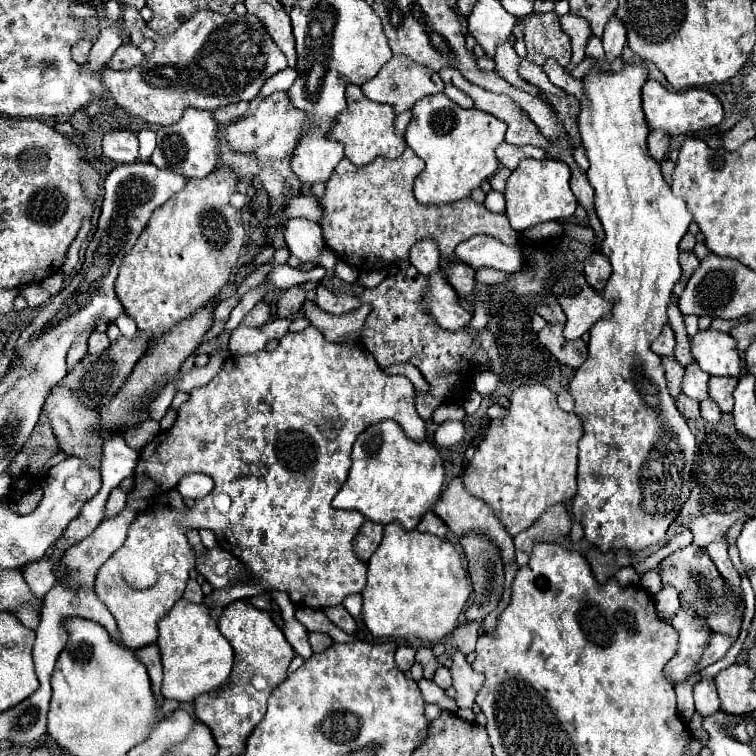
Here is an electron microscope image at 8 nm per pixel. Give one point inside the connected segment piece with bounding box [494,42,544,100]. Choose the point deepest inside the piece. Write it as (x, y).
(507, 60)

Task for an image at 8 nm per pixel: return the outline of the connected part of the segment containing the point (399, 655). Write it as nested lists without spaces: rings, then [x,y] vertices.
[[[402,644],[402,646],[396,650],[396,664],[398,664],[398,668],[400,668],[402,672],[408,672],[408,670],[412,668],[412,664],[414,664],[414,654],[416,654],[416,650],[414,650],[412,646],[408,646],[408,644]]]

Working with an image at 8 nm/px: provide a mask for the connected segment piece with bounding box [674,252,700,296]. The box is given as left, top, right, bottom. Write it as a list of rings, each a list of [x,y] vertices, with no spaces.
[[[680,252],[678,262],[680,262],[680,266],[682,266],[682,276],[680,276],[680,280],[676,282],[676,286],[674,286],[674,294],[676,294],[676,296],[680,296],[680,292],[686,288],[690,276],[692,276],[692,272],[694,272],[694,270],[698,268],[698,264],[700,264],[698,258],[694,256],[694,252]]]

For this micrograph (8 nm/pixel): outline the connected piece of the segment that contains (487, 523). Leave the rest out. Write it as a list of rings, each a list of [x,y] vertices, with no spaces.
[[[454,478],[448,488],[440,494],[440,498],[434,502],[432,512],[444,520],[444,524],[456,534],[462,536],[466,532],[480,532],[480,534],[488,534],[490,540],[494,540],[498,544],[498,548],[502,550],[502,560],[504,564],[510,564],[514,560],[514,542],[510,538],[510,534],[504,530],[504,526],[498,522],[498,518],[492,514],[492,510],[478,498],[474,498],[470,492],[466,492],[466,488],[462,486],[460,478]]]

